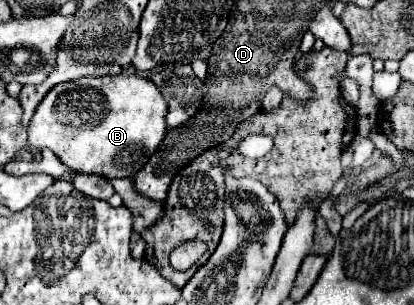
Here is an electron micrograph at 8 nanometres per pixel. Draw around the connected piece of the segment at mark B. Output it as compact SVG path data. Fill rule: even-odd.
M136 74L80 78L54 86L36 108L28 124L28 144L34 150L50 148L74 172L98 174L108 180L136 174L166 132L168 104L160 90Z

